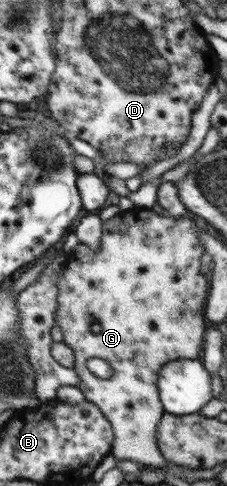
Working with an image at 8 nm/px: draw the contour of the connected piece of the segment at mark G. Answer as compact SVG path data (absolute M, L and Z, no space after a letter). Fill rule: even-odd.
M135 207L135 212L124 211L123 216L115 215L106 221L102 221L102 237L100 241L101 252L97 254L99 262L97 262L97 270L93 272L73 272L71 266L75 258L85 260L85 256L69 255L69 262L66 268L61 268L59 272L59 280L57 280L57 312L55 323L61 329L63 339L62 341L71 348L74 357L76 358L73 369L77 371L79 376L79 390L83 392L87 401L92 402L95 406L100 407L107 419L110 419L111 426L114 431L113 456L116 462L119 460L132 460L133 462L140 462L147 468L161 468L169 462L164 458L160 447L158 446L158 431L157 428L161 422L161 418L168 412L166 406L162 405L162 399L159 395L158 381L159 373L162 366L171 361L178 361L179 359L200 359L203 360L203 354L206 353L206 334L209 333L211 326L207 326L207 298L211 292L211 276L209 269L203 265L203 254L207 254L207 250L203 244L199 242L198 237L199 218L189 218L187 216L181 218L157 216L153 214L151 209L144 209ZM89 358L101 358L106 360L109 366L113 369L113 376L108 380L101 380L93 375L87 369L87 360Z

